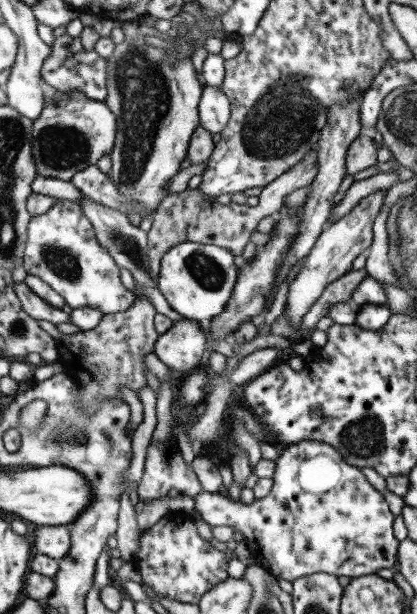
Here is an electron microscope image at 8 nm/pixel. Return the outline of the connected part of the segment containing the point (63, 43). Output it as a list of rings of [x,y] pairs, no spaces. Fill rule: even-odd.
[[[67,33],[55,37],[50,48],[49,55],[41,65],[40,78],[63,95],[80,93],[91,100],[103,103],[107,95],[105,70],[107,59],[99,56],[93,49],[84,50],[79,37],[71,37]]]

